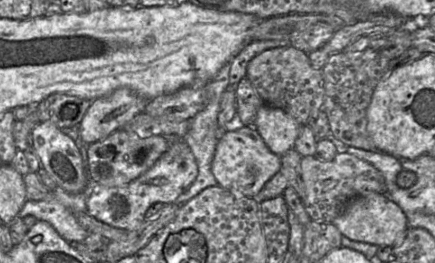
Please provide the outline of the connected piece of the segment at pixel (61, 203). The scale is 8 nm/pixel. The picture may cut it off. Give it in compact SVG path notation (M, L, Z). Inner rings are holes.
M58 186L53 190L52 200L27 200L16 217L34 216L51 224L67 242L79 243L89 235L77 221L77 213L82 212L87 212L83 192L71 194Z

